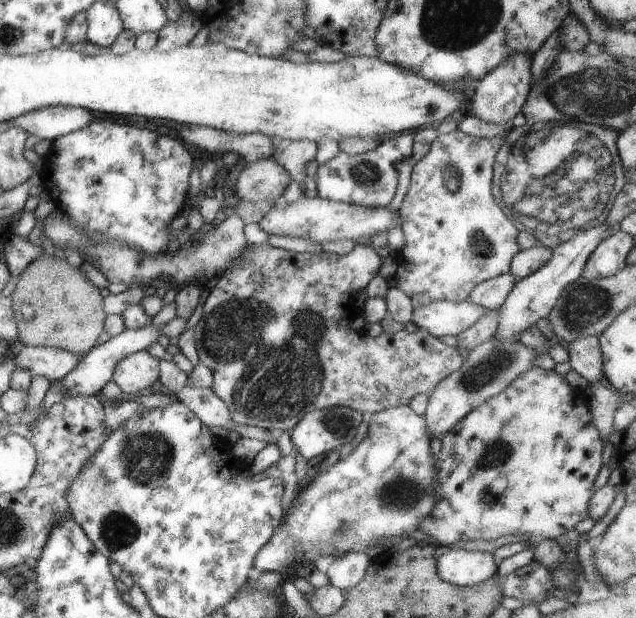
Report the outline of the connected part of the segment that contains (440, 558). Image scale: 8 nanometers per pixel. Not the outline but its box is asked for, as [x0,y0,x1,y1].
[436,549,497,586]

